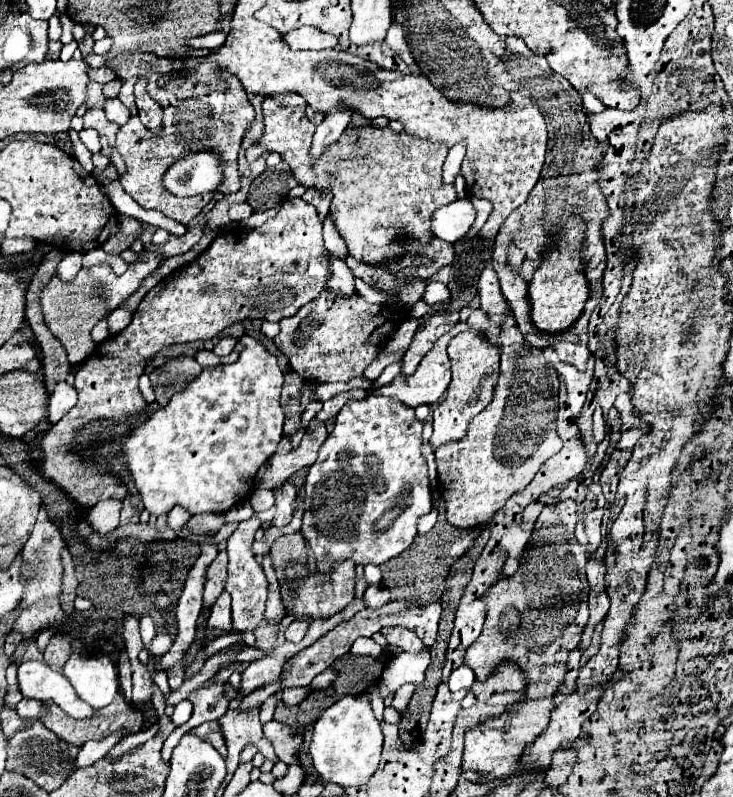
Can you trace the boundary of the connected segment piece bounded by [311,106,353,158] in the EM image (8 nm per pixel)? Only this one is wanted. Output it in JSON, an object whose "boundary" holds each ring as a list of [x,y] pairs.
{"boundary":[[[337,106],[335,110],[331,110],[325,120],[317,126],[315,130],[315,136],[313,136],[313,146],[311,146],[311,154],[317,158],[323,154],[323,150],[335,142],[343,132],[345,128],[349,126],[351,122],[351,114],[353,110],[351,108],[343,108],[343,106]]]}

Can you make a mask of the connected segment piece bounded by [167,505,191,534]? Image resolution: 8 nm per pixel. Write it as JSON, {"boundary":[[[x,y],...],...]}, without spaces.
{"boundary":[[[177,505],[168,513],[167,522],[178,534],[180,530],[180,522],[187,522],[190,518],[191,514],[185,508]]]}

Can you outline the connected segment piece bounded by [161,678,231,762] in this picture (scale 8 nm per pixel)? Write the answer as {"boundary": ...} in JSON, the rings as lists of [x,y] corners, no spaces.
{"boundary":[[[209,678],[207,682],[203,682],[199,688],[195,688],[191,694],[189,694],[189,702],[193,704],[193,716],[189,718],[189,722],[185,722],[183,726],[175,728],[165,744],[163,744],[163,750],[161,750],[161,756],[165,758],[165,762],[169,762],[171,758],[171,752],[173,752],[173,746],[177,746],[179,738],[183,732],[189,732],[193,730],[195,726],[203,724],[203,722],[209,722],[209,720],[219,720],[227,708],[229,708],[229,698],[225,696],[225,686],[229,682],[215,682],[213,678]]]}

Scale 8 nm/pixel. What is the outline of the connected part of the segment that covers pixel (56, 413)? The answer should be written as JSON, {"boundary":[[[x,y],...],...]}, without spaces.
{"boundary":[[[67,382],[57,384],[55,390],[49,394],[49,420],[51,420],[51,424],[59,422],[61,416],[65,416],[75,404],[77,404],[75,386],[71,386]]]}

